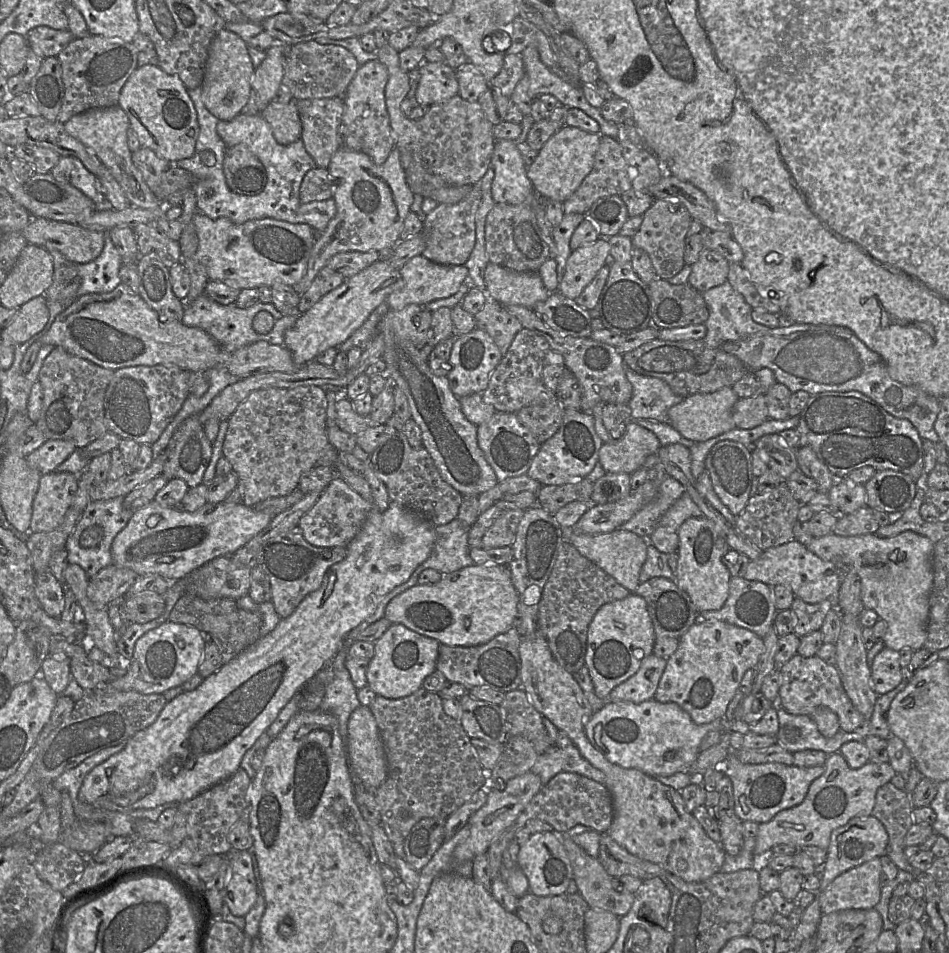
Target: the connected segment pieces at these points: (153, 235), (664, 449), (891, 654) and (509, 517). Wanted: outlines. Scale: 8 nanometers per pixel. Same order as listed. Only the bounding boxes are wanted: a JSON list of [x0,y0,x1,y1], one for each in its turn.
[[135,224,181,268],[656,444,694,488],[871,648,902,695],[482,510,525,549]]

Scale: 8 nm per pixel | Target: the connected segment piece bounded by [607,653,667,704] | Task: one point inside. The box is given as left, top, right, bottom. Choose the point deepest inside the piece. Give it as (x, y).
(642, 686)

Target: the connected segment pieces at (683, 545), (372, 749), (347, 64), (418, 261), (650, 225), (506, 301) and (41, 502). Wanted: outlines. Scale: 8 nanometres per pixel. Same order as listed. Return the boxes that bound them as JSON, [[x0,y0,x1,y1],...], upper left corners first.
[[676,517,731,613],[348,705,388,792],[282,40,360,100],[386,255,468,310],[632,199,692,280],[484,262,550,309],[30,472,78,532]]

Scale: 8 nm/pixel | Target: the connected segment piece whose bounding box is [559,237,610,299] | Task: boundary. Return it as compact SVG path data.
M600 237L572 251L559 284L559 293L576 299L607 263L610 263L610 244L607 238Z

